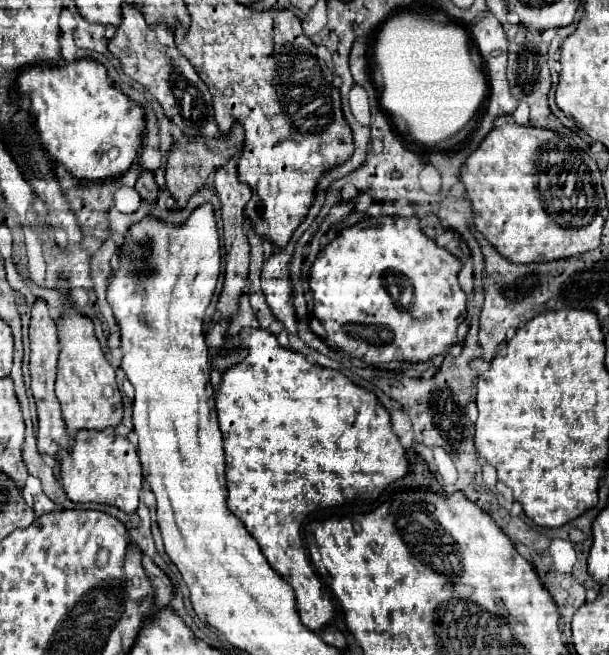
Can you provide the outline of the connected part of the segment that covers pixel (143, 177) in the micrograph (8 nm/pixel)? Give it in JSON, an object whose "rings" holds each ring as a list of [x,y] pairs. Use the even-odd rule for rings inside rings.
{"rings":[[[142,170],[142,172],[140,172],[140,176],[138,176],[138,180],[136,180],[136,190],[138,190],[138,194],[140,194],[142,200],[154,202],[154,200],[158,198],[158,186],[156,186],[156,182],[154,182],[152,172],[148,172],[148,170]]]}

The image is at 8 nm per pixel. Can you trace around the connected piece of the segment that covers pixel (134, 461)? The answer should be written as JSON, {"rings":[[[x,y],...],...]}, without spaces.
{"rings":[[[80,430],[70,448],[58,450],[60,476],[58,484],[72,502],[102,502],[128,514],[138,508],[142,488],[142,466],[136,448],[124,436],[108,436],[100,430]]]}

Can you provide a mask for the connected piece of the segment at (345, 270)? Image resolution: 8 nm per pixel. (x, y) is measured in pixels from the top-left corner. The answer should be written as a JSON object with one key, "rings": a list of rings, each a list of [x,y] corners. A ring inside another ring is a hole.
{"rings":[[[380,216],[372,222],[358,222],[346,230],[342,230],[316,258],[316,262],[312,264],[312,270],[310,270],[310,278],[308,278],[308,284],[310,284],[310,290],[312,290],[312,296],[314,296],[314,316],[322,322],[324,330],[326,330],[326,340],[334,346],[338,346],[344,354],[356,358],[356,360],[362,360],[364,364],[368,366],[378,366],[378,364],[384,364],[384,362],[390,362],[390,360],[404,360],[404,362],[424,362],[424,360],[430,360],[432,356],[436,354],[448,354],[448,348],[456,342],[456,328],[458,324],[466,318],[466,294],[460,290],[458,286],[458,272],[460,272],[462,264],[456,256],[452,256],[446,248],[440,248],[434,240],[430,240],[422,230],[420,230],[420,224],[418,224],[418,216],[410,216],[410,218],[404,218],[404,216]]]}

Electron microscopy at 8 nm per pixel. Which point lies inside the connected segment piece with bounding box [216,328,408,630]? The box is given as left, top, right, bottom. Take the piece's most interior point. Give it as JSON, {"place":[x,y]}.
{"place":[297,437]}

